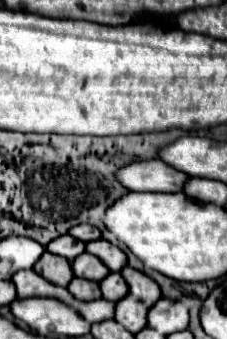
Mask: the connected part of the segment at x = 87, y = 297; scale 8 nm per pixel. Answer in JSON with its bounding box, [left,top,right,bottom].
[68,279,100,301]

